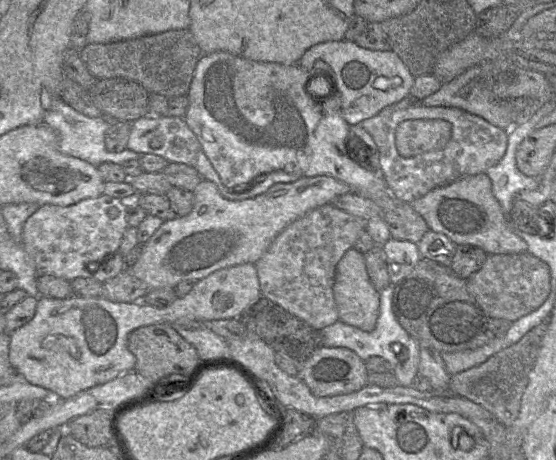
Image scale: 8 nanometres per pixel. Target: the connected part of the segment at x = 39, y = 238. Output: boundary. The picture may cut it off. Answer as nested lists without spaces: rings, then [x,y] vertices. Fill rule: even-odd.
[[[102,194],[96,198],[88,198],[69,206],[42,205],[24,223],[22,245],[36,270],[49,275],[72,281],[75,278],[92,277],[92,269],[100,265],[109,255],[117,253],[127,224],[128,207],[121,202],[122,198],[113,198]]]

